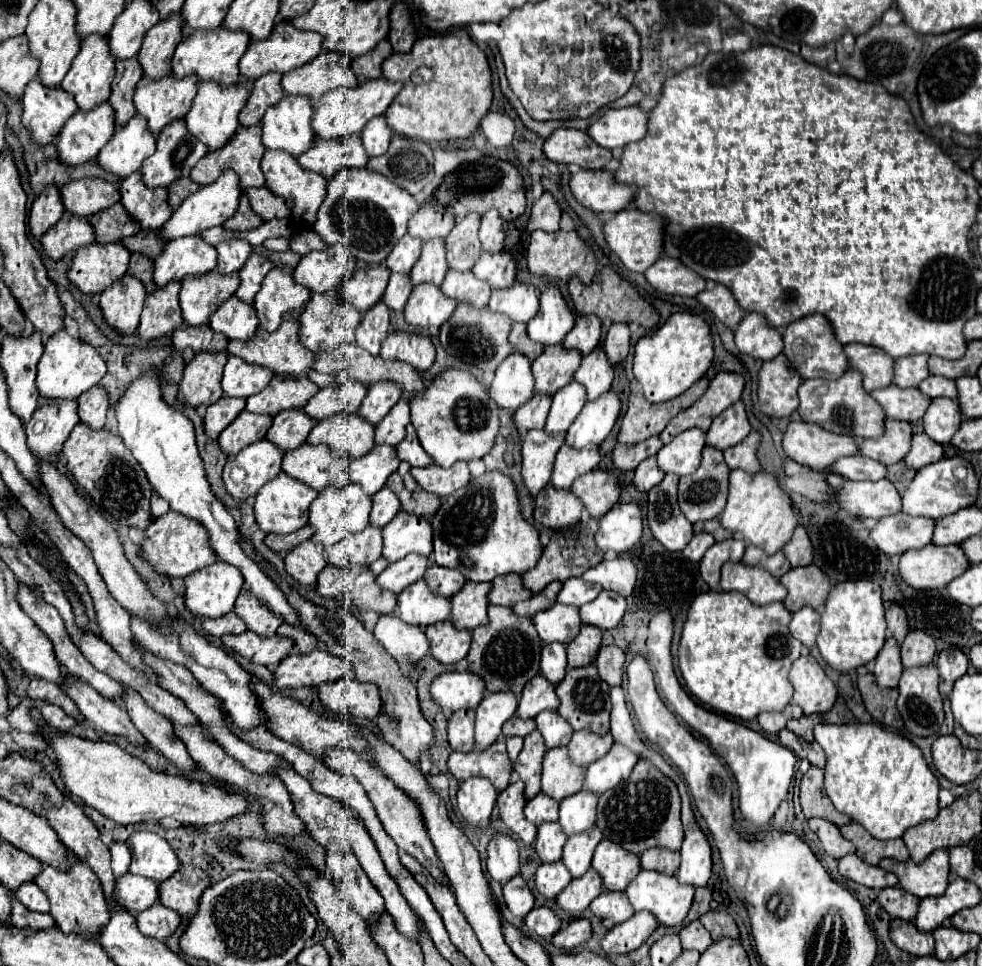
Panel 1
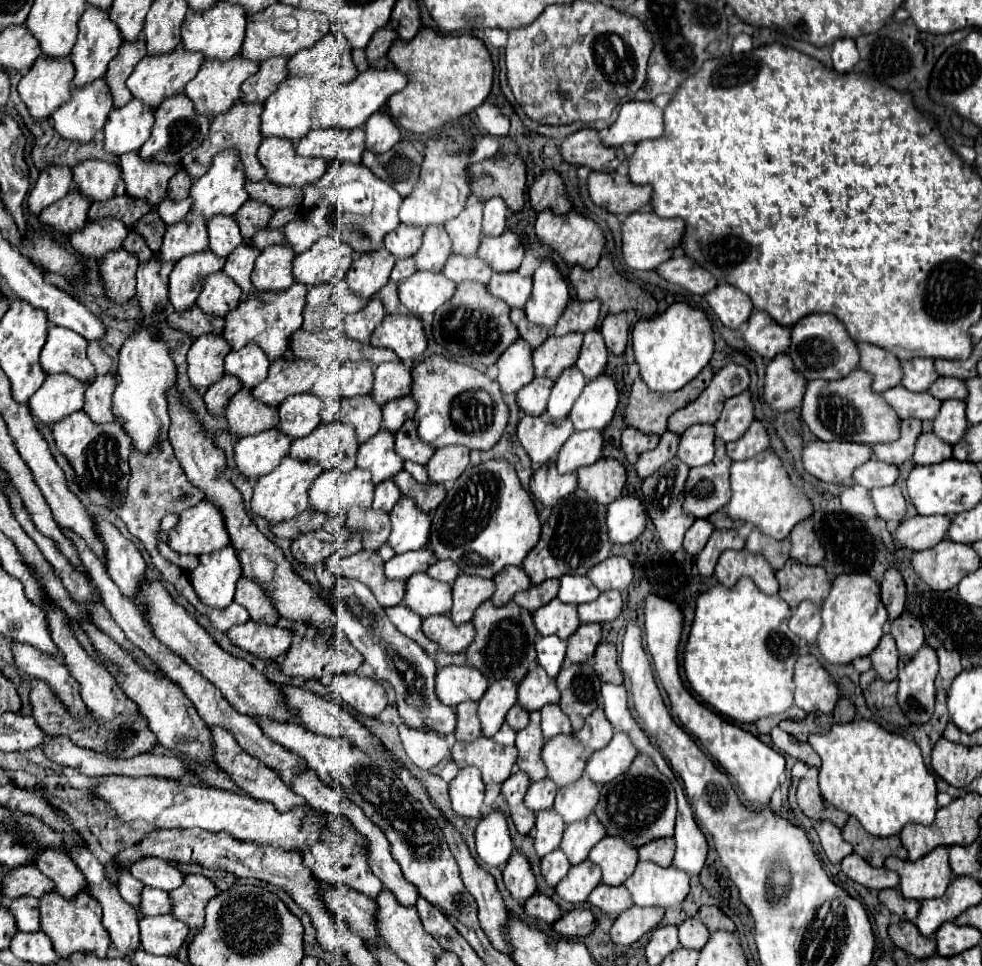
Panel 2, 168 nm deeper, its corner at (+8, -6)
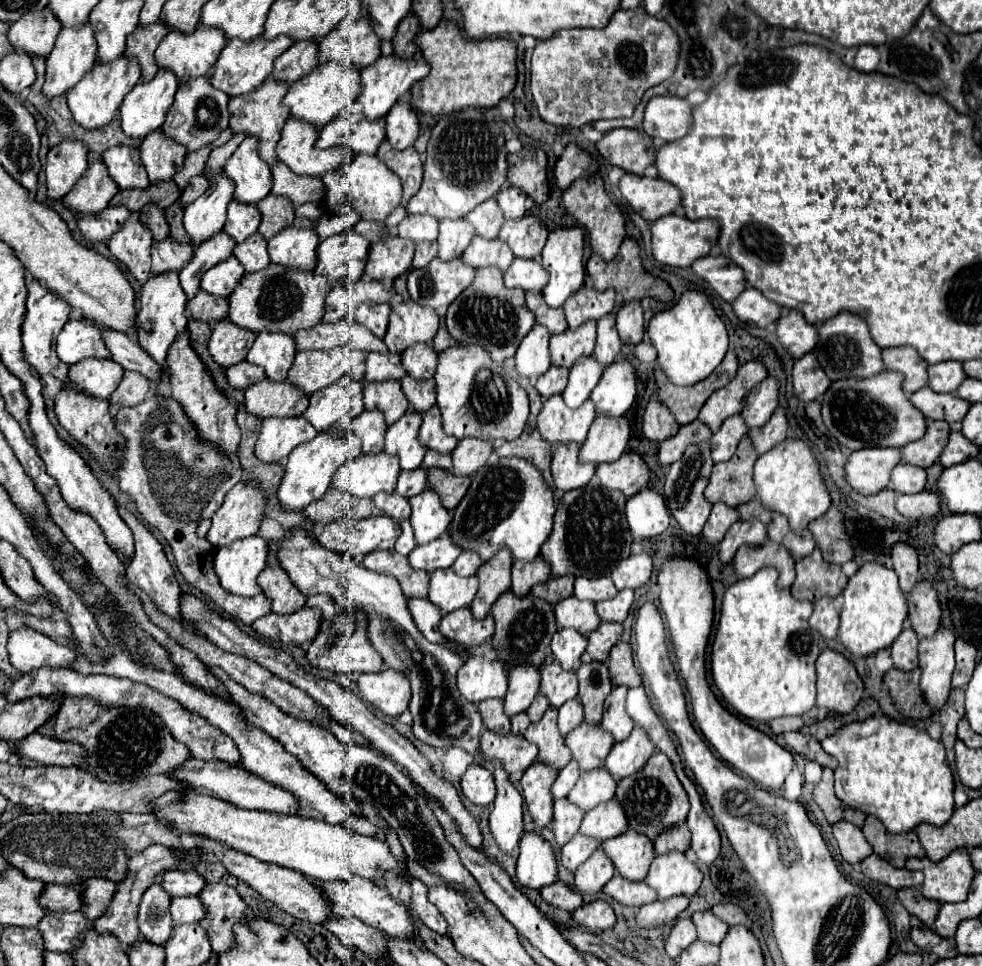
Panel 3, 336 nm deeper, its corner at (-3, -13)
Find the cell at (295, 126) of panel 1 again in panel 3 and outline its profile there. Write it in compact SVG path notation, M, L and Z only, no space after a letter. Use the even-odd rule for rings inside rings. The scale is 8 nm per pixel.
M321 62L313 72L309 72L299 82L293 82L289 86L289 92L285 94L283 104L289 106L291 118L305 122L305 124L311 124L313 128L323 128L331 120L346 118L353 113L353 110L362 110L363 112L361 104L357 102L361 90L363 90L363 84L359 78L359 70L355 70L353 66L339 68L339 64Z

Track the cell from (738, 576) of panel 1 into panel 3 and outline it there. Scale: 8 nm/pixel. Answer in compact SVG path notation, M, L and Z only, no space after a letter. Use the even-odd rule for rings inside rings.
M765 540L761 546L743 546L739 548L739 552L735 554L733 560L735 572L739 578L749 578L755 572L759 572L761 568L777 568L779 578L777 578L777 586L779 588L789 588L795 580L795 562L793 558L785 552L785 548L781 544L773 544L769 540Z

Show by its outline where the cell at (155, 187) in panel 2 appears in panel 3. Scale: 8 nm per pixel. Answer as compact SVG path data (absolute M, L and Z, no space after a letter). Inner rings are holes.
M151 132L141 148L141 164L147 170L149 182L157 184L159 180L173 180L175 172L183 168L185 162L185 150L181 144L175 144L173 140L167 140L163 132Z

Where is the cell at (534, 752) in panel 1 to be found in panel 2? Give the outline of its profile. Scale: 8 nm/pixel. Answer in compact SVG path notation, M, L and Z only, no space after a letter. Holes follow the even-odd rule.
M532 711L528 727L516 733L516 747L518 747L516 767L528 773L530 781L540 781L546 777L546 765L540 755L544 743L546 739L540 729L540 711Z

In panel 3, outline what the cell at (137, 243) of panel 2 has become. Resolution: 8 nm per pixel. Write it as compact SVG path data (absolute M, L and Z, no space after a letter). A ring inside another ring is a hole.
M145 206L141 210L141 218L143 226L147 226L153 234L153 240L159 242L159 240L165 240L169 236L169 228L167 228L167 222L163 218L163 210L157 208L157 206Z

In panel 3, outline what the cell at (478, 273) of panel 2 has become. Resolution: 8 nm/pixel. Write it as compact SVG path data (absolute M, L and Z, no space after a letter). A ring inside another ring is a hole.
M475 236L467 246L467 250L463 252L461 260L465 264L471 264L471 268L475 270L495 266L501 272L505 272L513 260L513 254L507 248L507 244L503 244L501 240L485 240Z

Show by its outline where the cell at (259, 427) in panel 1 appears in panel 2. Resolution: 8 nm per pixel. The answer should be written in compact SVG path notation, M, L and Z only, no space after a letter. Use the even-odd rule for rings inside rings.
M240 389L228 403L226 407L226 417L228 417L228 429L234 437L246 437L252 433L260 433L262 429L272 429L278 425L278 407L268 407L266 403L254 399L252 389Z

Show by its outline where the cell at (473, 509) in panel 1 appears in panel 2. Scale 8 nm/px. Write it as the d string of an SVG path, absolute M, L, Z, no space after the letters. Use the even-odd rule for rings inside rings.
M484 461L476 467L468 467L462 477L448 485L448 493L440 507L430 513L432 515L432 531L430 531L430 547L438 555L438 559L452 559L460 565L460 573L494 577L506 565L522 565L524 557L540 537L540 519L534 507L534 501L528 491L522 489L520 479L514 467L508 461Z

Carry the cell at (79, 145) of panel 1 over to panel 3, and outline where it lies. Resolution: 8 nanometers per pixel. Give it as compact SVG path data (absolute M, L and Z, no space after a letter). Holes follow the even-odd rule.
M125 56L117 58L111 64L99 64L95 62L93 70L83 76L83 80L67 94L67 104L69 110L73 114L73 120L87 128L87 130L97 130L97 128L105 128L107 124L111 124L117 118L117 112L121 108L123 98L127 96L127 92L131 92L131 88L139 82L139 66L135 60L127 60Z

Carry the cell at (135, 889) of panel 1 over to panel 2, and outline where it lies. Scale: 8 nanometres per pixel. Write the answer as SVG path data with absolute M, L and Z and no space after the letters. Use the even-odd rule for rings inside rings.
M146 887L142 893L142 913L144 915L166 915L172 913L172 899L166 891Z

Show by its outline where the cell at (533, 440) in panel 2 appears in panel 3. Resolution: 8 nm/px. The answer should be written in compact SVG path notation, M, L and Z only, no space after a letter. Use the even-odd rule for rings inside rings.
M561 396L547 400L537 416L537 430L549 444L583 444L587 430L595 418L595 406L587 400L583 406L571 410Z

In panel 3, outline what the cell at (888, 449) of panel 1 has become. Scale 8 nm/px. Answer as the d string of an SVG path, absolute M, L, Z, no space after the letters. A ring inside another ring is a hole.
M941 420L929 422L923 438L901 448L901 452L903 452L901 462L913 464L919 468L931 466L933 462L937 462L939 454L943 452L947 438L949 438L949 424L947 422L941 422Z

